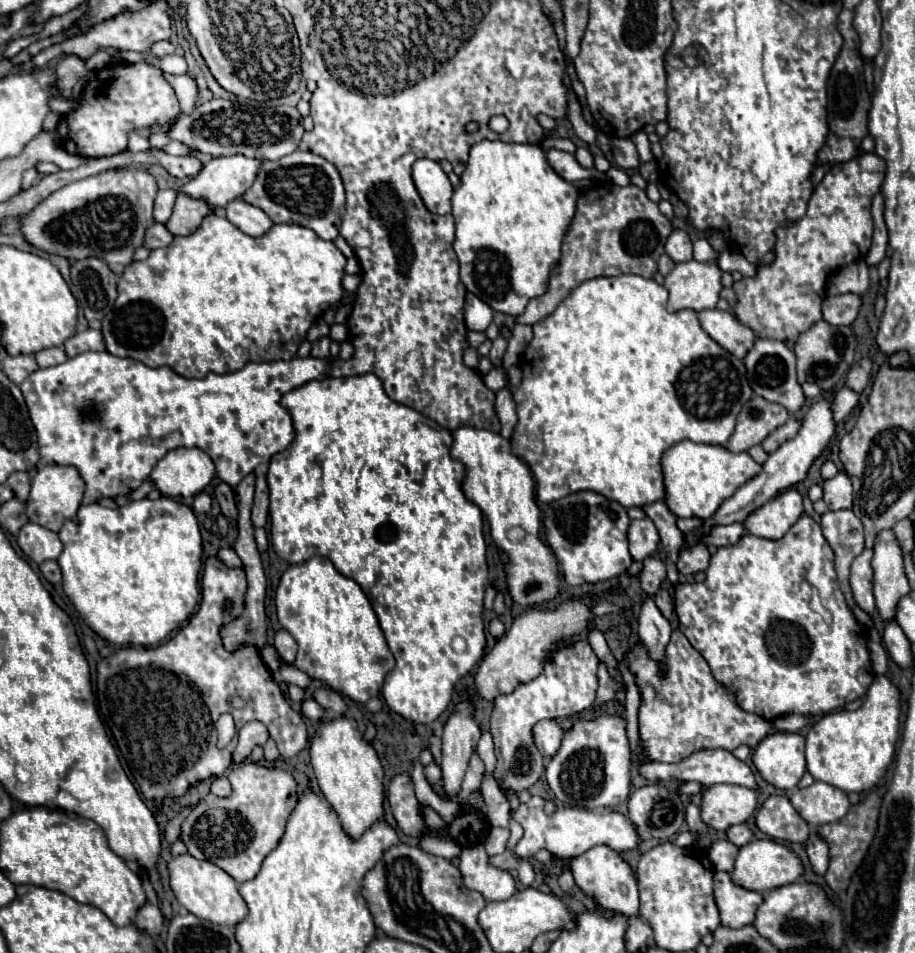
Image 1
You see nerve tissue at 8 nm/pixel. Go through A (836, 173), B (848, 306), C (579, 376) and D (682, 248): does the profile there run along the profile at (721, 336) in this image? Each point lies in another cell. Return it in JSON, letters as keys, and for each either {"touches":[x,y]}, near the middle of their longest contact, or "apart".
{"A":{"touches":[744,324]},"B":"apart","C":{"touches":[715,340]},"D":"apart"}

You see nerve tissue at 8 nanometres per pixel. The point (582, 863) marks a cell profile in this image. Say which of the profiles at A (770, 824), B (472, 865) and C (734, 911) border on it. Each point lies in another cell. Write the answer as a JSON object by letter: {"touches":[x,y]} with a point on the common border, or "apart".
{"A":"apart","B":"apart","C":"apart"}

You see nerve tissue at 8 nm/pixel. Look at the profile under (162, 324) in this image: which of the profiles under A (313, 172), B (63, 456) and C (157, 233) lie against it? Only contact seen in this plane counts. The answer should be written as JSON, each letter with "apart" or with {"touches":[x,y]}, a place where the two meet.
{"A":{"touches":[307,227]},"B":{"touches":[194,377]},"C":{"touches":[163,246]}}

